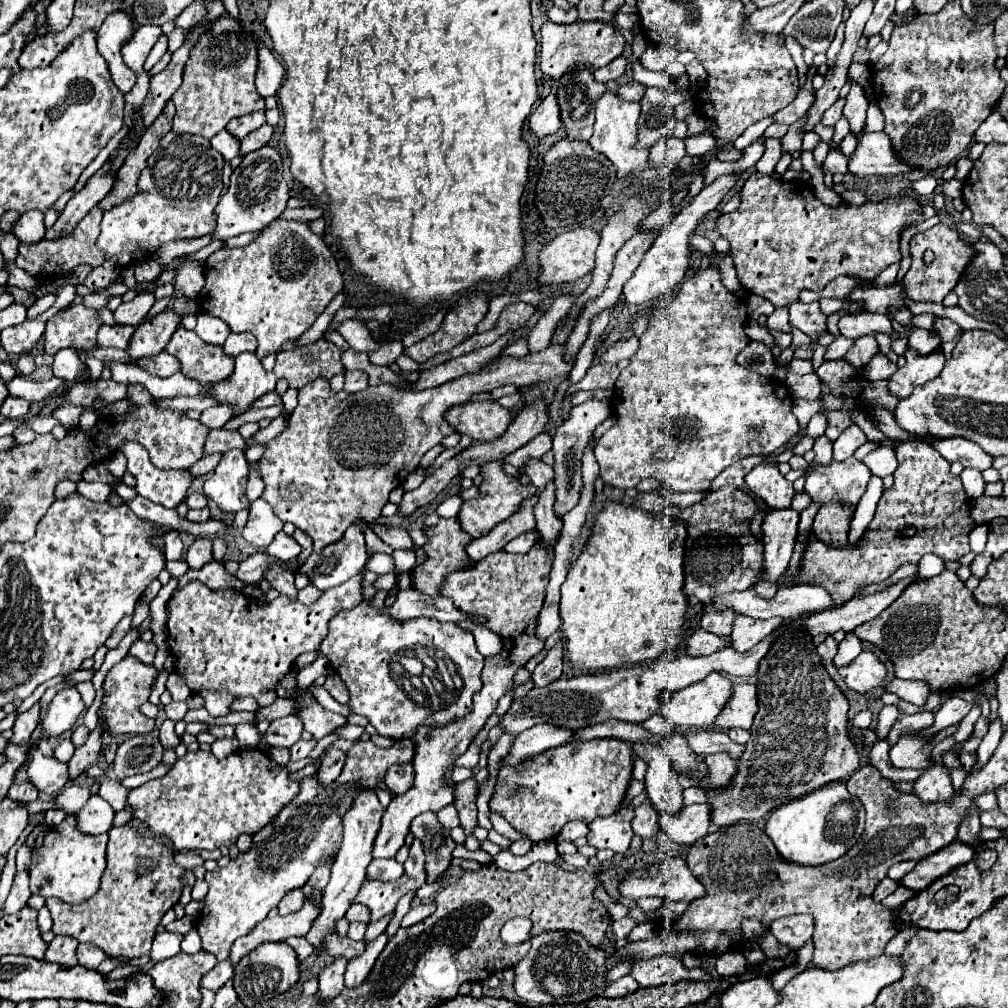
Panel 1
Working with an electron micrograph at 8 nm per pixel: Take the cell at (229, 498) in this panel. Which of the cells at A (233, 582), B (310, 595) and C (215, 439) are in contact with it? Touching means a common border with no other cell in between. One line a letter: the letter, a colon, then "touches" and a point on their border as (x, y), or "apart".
A: apart
B: apart
C: touches (233, 448)

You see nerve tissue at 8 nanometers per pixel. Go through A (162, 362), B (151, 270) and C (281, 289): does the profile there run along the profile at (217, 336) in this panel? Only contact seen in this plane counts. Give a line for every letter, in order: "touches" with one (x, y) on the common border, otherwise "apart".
A: apart
B: apart
C: touches (217, 318)

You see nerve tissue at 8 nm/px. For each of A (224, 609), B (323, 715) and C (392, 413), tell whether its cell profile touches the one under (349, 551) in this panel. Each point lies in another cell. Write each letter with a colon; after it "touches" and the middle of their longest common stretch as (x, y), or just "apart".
A: touches (345, 581)
B: apart
C: touches (335, 541)

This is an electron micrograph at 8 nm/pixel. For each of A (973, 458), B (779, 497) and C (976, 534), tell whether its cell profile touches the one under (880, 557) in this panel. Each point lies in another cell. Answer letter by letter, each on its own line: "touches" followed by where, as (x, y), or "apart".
A: touches (938, 453)
B: apart
C: touches (968, 539)

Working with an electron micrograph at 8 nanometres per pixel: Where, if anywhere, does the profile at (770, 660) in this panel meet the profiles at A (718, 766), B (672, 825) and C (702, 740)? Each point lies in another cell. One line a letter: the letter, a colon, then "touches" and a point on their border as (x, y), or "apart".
A: touches (728, 784)
B: touches (711, 812)
C: touches (743, 753)

